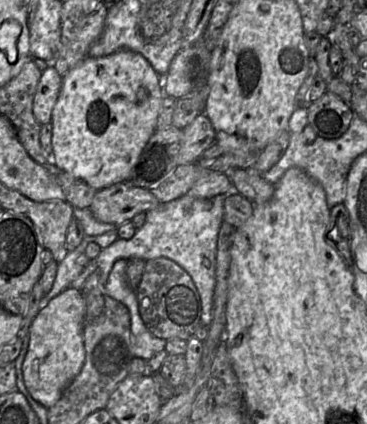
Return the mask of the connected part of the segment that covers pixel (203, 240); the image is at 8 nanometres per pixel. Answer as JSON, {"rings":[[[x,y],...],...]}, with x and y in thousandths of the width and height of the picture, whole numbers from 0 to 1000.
{"rings":[[[512,458],[398,500],[392,531],[351,564],[322,561],[272,599],[245,613],[226,642],[188,679],[223,684],[232,663],[251,644],[267,644],[275,665],[289,670],[311,620],[324,611],[376,608],[403,616],[422,608],[458,608],[496,630],[520,653],[548,708],[548,762],[567,771],[578,757],[578,717],[589,663],[589,599],[594,552],[608,524],[616,458],[575,467],[537,467]]]}

